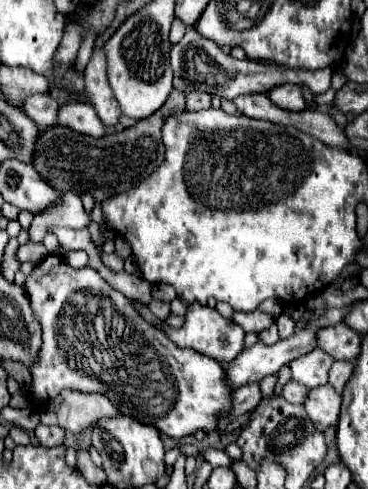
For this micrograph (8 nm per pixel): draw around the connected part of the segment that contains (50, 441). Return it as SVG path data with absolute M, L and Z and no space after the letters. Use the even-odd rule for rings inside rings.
M38 425L34 429L40 445L44 447L58 447L58 445L64 445L64 439L66 439L66 431L58 429L58 427L46 427L46 425Z

